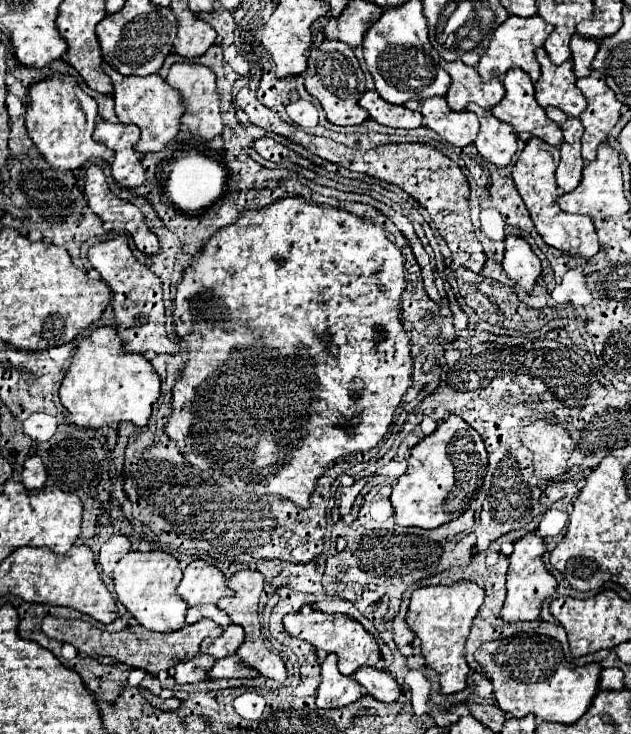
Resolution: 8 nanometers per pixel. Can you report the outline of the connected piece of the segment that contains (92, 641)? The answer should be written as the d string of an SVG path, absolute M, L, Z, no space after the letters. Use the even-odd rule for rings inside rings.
M46 616L42 622L42 632L48 638L60 640L60 642L68 642L72 644L80 654L88 654L88 656L110 656L116 662L128 664L130 668L140 668L148 674L158 674L162 670L170 670L172 666L176 666L178 662L186 662L192 660L198 652L200 652L200 642L210 636L210 638L218 638L222 636L222 628L204 618L196 624L184 626L178 632L170 632L170 634L160 634L160 632L150 632L144 626L128 626L122 632L106 632L100 630L96 626L92 626L90 622L84 620L66 620L66 618L52 618Z

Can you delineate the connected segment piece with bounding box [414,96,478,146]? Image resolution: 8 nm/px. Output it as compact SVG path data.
M442 96L424 98L414 104L418 112L424 116L424 126L438 132L444 140L448 140L454 146L466 146L476 140L478 134L478 116L464 110L454 112L448 108L446 100Z

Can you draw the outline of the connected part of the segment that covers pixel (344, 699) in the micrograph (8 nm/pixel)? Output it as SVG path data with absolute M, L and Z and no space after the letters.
M326 658L322 664L322 684L316 694L318 708L342 708L356 702L360 694L360 684L352 676L342 676L336 666L336 658Z

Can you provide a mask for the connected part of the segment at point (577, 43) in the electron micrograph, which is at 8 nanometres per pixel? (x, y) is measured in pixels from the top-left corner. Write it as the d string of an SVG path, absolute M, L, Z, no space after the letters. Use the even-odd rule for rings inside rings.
M574 34L572 40L570 40L570 52L572 52L572 62L574 62L574 74L576 74L576 78L588 76L590 70L592 70L590 64L594 60L596 52L598 52L596 40L590 40L590 38Z

